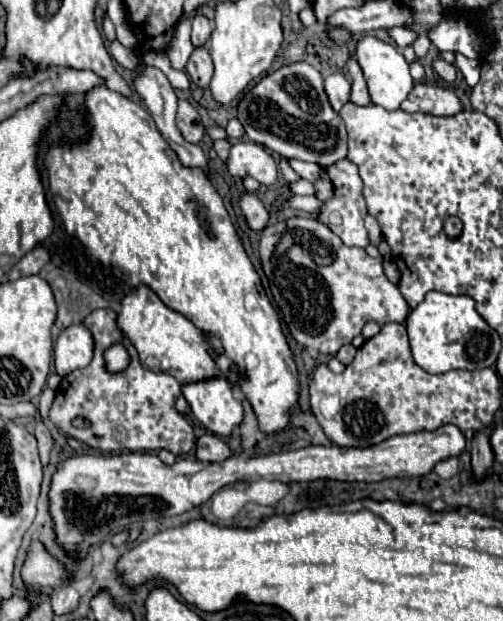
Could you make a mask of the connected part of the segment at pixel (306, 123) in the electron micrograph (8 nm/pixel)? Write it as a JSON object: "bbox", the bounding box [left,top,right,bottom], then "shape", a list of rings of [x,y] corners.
{"bbox":[238,62,348,168],"shape":[[[296,62],[264,76],[238,104],[238,120],[248,138],[278,152],[284,158],[298,158],[328,168],[348,154],[348,132],[340,114],[330,106],[324,92],[322,74],[306,64]]]}

